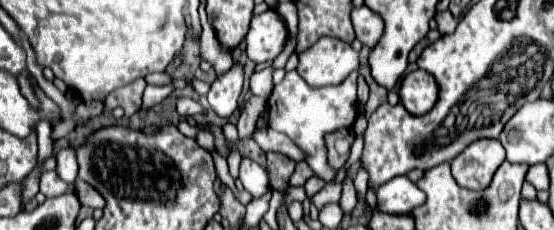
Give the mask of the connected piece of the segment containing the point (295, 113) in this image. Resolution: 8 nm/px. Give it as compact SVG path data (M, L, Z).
M292 70L292 72L286 72L284 80L274 86L272 96L268 100L270 128L290 136L292 142L308 154L306 162L310 164L314 174L326 182L336 178L336 170L328 170L330 166L326 160L324 136L328 132L334 132L338 128L350 128L354 124L356 120L356 78L358 78L358 70L348 74L348 78L338 86L312 88L300 78L296 70Z

